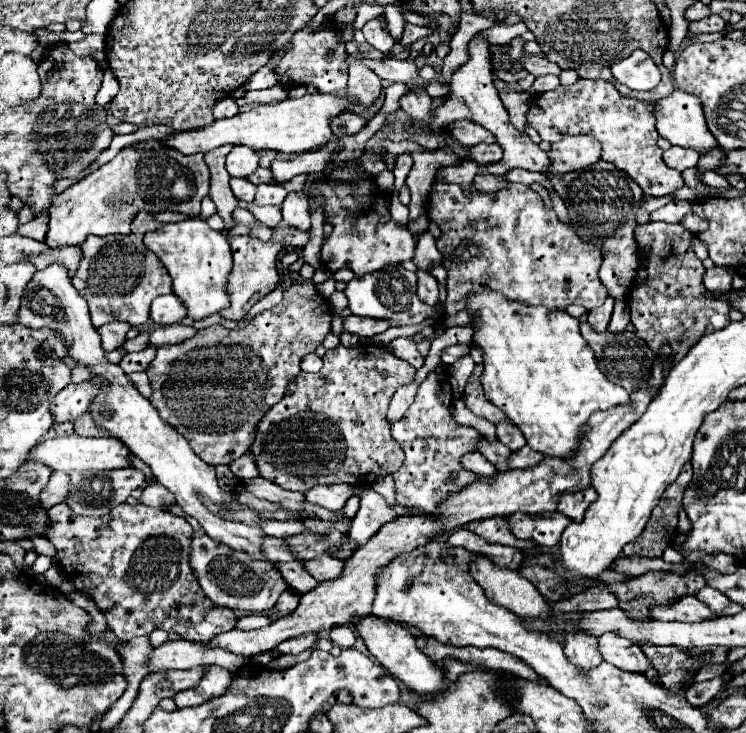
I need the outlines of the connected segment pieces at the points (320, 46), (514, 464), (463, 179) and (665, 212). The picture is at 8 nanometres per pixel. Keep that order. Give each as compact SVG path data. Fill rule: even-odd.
M323 24L317 32L311 32L309 26L307 26L293 36L291 48L281 56L281 62L279 62L275 72L279 76L291 78L291 84L295 82L293 86L313 84L323 94L325 92L337 92L337 90L345 90L345 86L347 86L347 62L345 62L345 58L347 58L345 44L337 42L337 34L335 34L331 24ZM331 48L333 48L333 60L327 58Z
M527 444L517 450L517 452L511 452L509 456L509 468L529 468L529 466L535 466L543 460L543 454L541 452L535 452L533 448L529 448Z
M464 159L459 166L447 166L447 168L443 168L443 174L441 174L441 178L447 182L451 182L451 184L459 184L466 193L471 190L473 176L475 176L475 172L479 170L479 165L472 160Z
M677 200L677 202L671 202L659 210L655 210L651 214L651 220L653 222L681 222L683 216L691 214L693 208L691 208L691 200Z

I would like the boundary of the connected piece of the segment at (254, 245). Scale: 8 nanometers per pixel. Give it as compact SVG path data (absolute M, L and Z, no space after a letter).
M233 236L231 252L233 252L233 268L227 280L227 294L229 294L231 306L221 310L219 314L229 320L243 320L257 300L261 300L265 294L277 288L277 280L279 280L277 258L283 252L283 246L273 242L261 242L251 236Z

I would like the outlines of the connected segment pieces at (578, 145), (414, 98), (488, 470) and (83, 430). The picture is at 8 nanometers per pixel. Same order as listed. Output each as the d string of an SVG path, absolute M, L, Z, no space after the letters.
M569 136L551 144L547 156L551 160L547 172L551 176L563 176L597 162L601 158L601 144L591 136Z
M423 90L419 92L405 92L401 96L401 108L415 120L415 122L427 122L431 118L431 104L429 104L429 94Z
M469 452L467 456L463 456L461 466L465 470L475 472L475 474L481 474L481 476L493 476L497 472L495 466L489 460L485 460L485 456L479 454L479 452Z
M83 414L75 422L75 434L79 434L79 436L111 436L109 432L103 432L101 428L95 428L95 422L91 420L91 414Z

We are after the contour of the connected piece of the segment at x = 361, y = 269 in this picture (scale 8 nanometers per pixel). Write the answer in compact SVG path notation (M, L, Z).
M367 176L367 180L363 178L359 184L349 182L349 184L335 184L335 186L331 186L329 180L323 180L321 190L317 194L317 202L313 206L309 206L309 210L315 210L315 208L321 208L325 222L329 222L333 226L333 232L321 244L321 262L329 272L349 268L355 272L355 276L363 276L363 274L375 272L387 264L399 264L399 262L411 260L415 254L415 240L413 240L411 232L407 230L407 226L403 226L391 218L389 194L385 194L381 188L377 188L373 176Z

